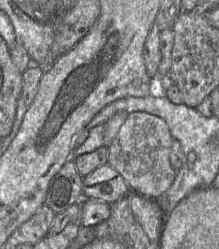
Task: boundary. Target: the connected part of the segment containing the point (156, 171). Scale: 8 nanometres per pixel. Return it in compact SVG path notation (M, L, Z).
M131 112L107 147L107 163L121 174L131 191L157 201L175 179L176 171L170 163L173 140L164 119L147 112Z

